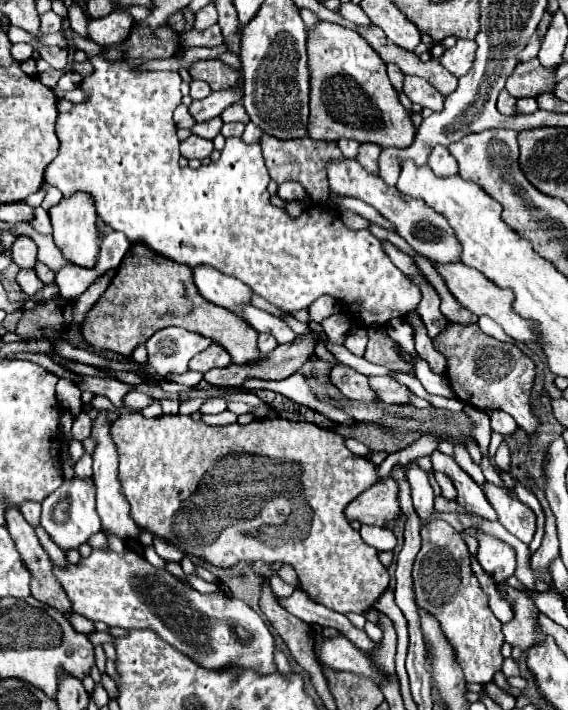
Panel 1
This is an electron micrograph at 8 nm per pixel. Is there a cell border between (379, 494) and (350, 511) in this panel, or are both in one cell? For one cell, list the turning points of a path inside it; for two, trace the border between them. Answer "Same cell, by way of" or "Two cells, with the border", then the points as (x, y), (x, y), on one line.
Same cell, by way of (368, 509)

